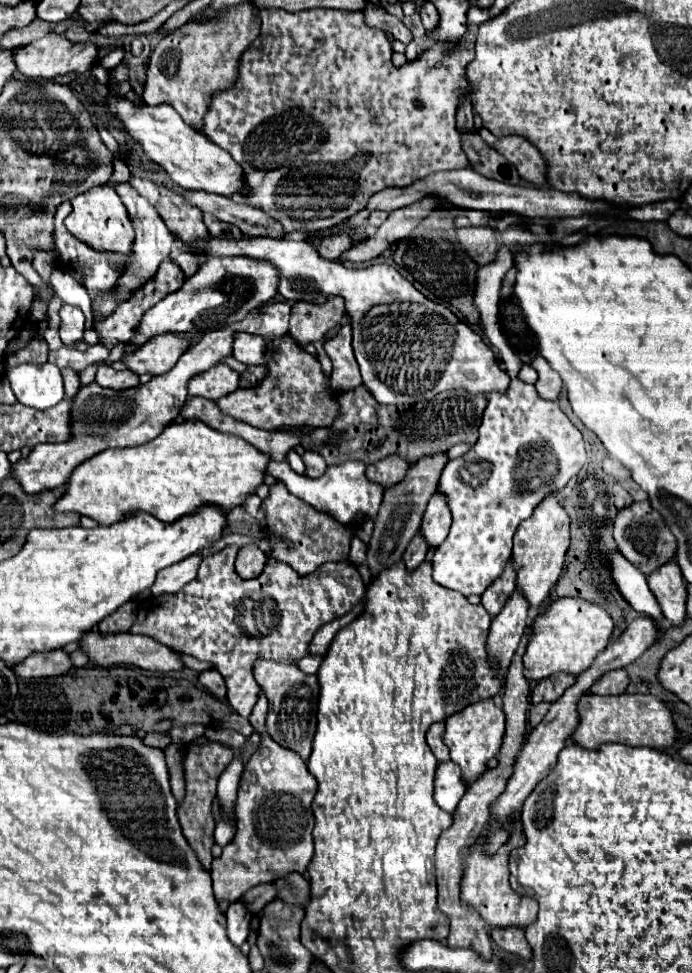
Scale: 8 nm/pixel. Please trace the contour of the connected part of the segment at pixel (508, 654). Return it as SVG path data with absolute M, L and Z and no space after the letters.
M513 592L507 604L503 606L503 610L493 618L489 638L487 638L487 648L491 656L499 658L497 668L501 678L505 676L511 658L519 646L519 640L527 628L527 618L529 618L527 600L523 600L519 592Z

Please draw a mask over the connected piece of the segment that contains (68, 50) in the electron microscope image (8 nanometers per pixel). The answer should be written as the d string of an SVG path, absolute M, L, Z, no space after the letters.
M47 34L23 48L17 48L13 58L17 64L17 70L27 76L27 78L45 78L45 80L53 80L57 76L65 76L65 74L83 74L87 72L95 62L99 48L93 42L71 42L61 34Z

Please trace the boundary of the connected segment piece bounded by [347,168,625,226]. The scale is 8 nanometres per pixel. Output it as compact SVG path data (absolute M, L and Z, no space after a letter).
M463 168L463 170L455 170L455 172L435 172L431 176L425 176L423 180L417 180L415 184L407 186L407 188L387 188L383 192L377 192L375 196L371 196L369 204L365 210L361 210L357 216L353 216L351 220L347 220L349 224L359 226L361 222L367 220L367 216L373 210L385 210L385 212L393 212L395 208L403 208L407 204L413 204L415 200L423 198L423 196L447 196L447 202L457 206L457 208L473 208L473 210L481 210L481 212L497 212L497 214L515 214L515 216L523 216L523 218L545 218L545 220L553 220L553 218L565 218L565 216L581 216L581 214L589 214L589 212L621 212L625 208L611 208L609 204L603 202L593 202L593 200L585 200L577 194L567 194L567 192L557 192L557 190L537 190L533 186L511 186L505 182L497 182L497 180L489 180L483 178L481 174L477 174L471 168Z

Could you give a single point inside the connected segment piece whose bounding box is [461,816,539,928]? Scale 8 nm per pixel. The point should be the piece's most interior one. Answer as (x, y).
(485, 886)

